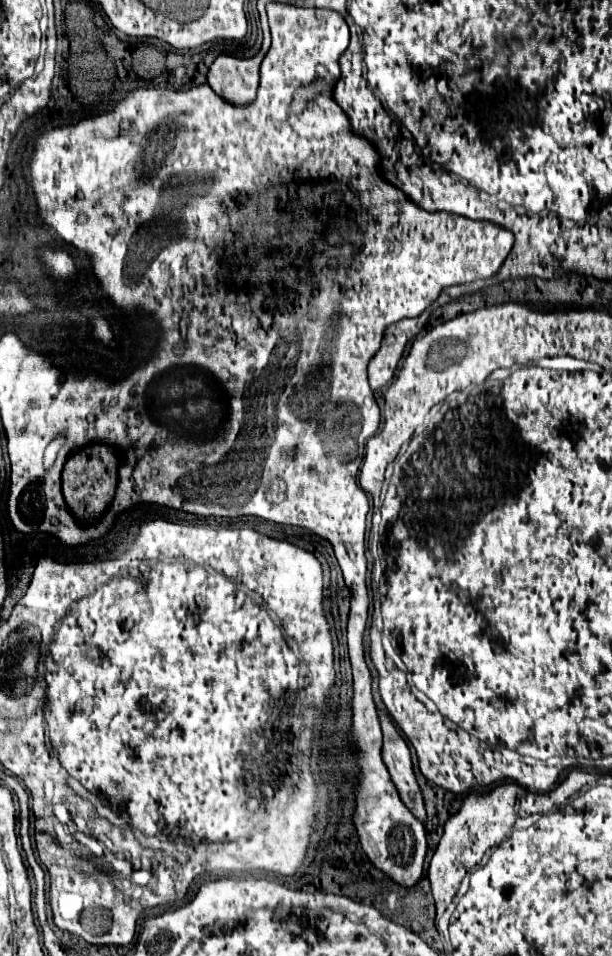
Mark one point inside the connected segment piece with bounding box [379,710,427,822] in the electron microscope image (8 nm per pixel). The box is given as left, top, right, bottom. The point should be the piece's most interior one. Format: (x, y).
(396, 755)

